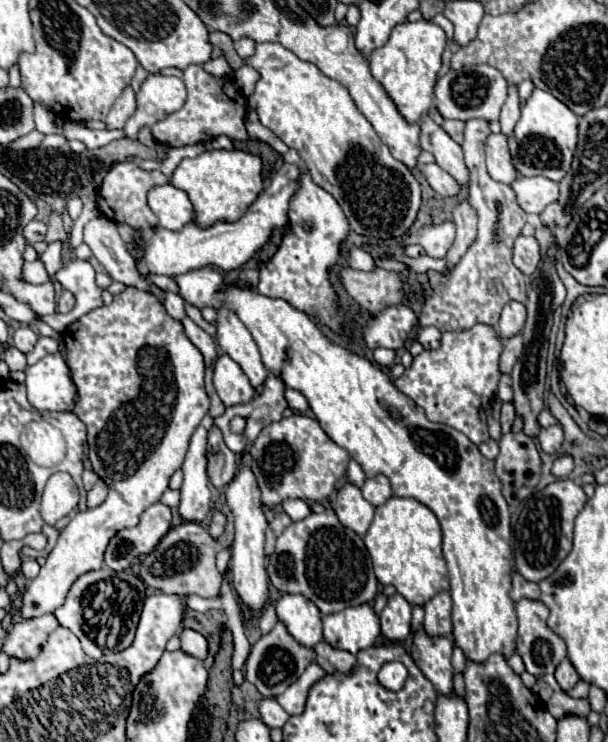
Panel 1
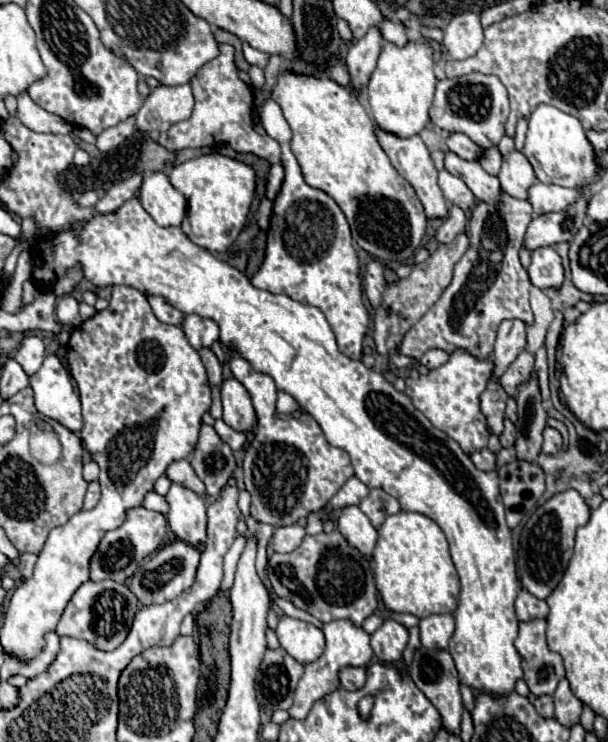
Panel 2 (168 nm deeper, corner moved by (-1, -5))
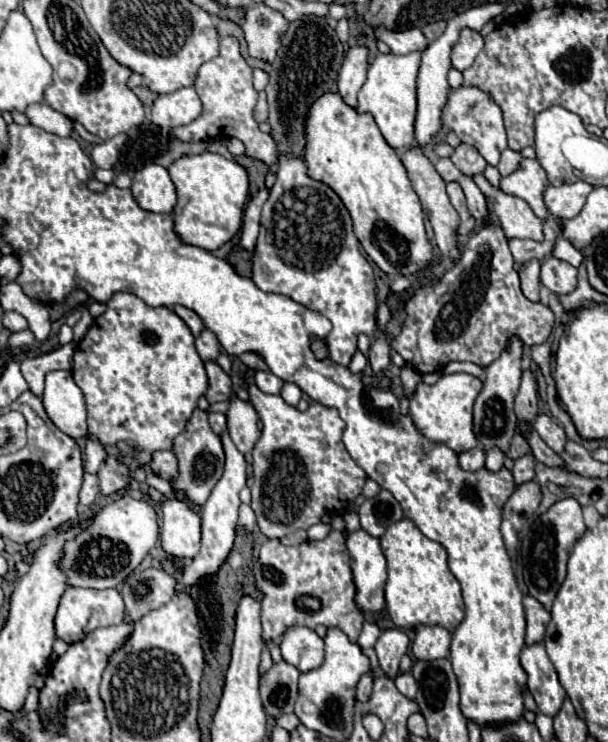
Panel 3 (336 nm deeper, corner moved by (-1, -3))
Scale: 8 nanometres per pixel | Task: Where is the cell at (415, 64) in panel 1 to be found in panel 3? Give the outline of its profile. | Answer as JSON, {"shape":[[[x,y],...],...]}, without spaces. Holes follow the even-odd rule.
{"shape":[[[411,52],[405,56],[395,56],[395,54],[379,54],[367,72],[367,80],[363,88],[359,90],[359,104],[357,112],[367,112],[375,118],[383,138],[387,144],[395,150],[407,150],[413,146],[413,122],[415,122],[415,112],[417,112],[417,72],[421,64],[421,54]]]}

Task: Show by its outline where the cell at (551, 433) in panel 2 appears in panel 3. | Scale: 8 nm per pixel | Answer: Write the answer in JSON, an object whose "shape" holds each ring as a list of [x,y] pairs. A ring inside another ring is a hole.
{"shape":[[[539,414],[537,420],[535,420],[535,430],[537,430],[537,434],[541,436],[541,440],[543,440],[549,448],[553,448],[557,454],[563,452],[567,438],[565,438],[563,428],[561,428],[551,416]]]}

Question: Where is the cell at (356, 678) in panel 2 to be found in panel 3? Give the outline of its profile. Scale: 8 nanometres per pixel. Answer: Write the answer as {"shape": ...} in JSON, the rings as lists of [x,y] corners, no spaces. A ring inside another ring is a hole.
{"shape":[[[371,674],[361,676],[361,680],[357,684],[357,700],[367,702],[369,696],[371,696],[371,690],[373,690],[373,676]]]}

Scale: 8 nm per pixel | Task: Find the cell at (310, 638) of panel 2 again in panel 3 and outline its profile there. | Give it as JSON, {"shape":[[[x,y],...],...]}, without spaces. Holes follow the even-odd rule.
{"shape":[[[291,628],[281,642],[281,656],[299,672],[309,672],[323,662],[323,638],[309,628]]]}

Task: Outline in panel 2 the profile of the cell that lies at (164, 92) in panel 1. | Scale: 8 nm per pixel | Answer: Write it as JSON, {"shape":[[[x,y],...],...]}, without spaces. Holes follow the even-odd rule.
{"shape":[[[189,84],[157,86],[145,98],[141,110],[135,114],[135,126],[141,132],[165,132],[175,122],[187,120],[193,112],[193,94]]]}

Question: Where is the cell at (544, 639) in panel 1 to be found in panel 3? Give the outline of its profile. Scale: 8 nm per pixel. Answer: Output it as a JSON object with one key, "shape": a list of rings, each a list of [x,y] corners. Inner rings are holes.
{"shape":[[[543,642],[523,648],[521,666],[527,674],[527,688],[533,694],[539,712],[555,716],[565,700],[565,690],[559,684],[557,672],[545,654]]]}

